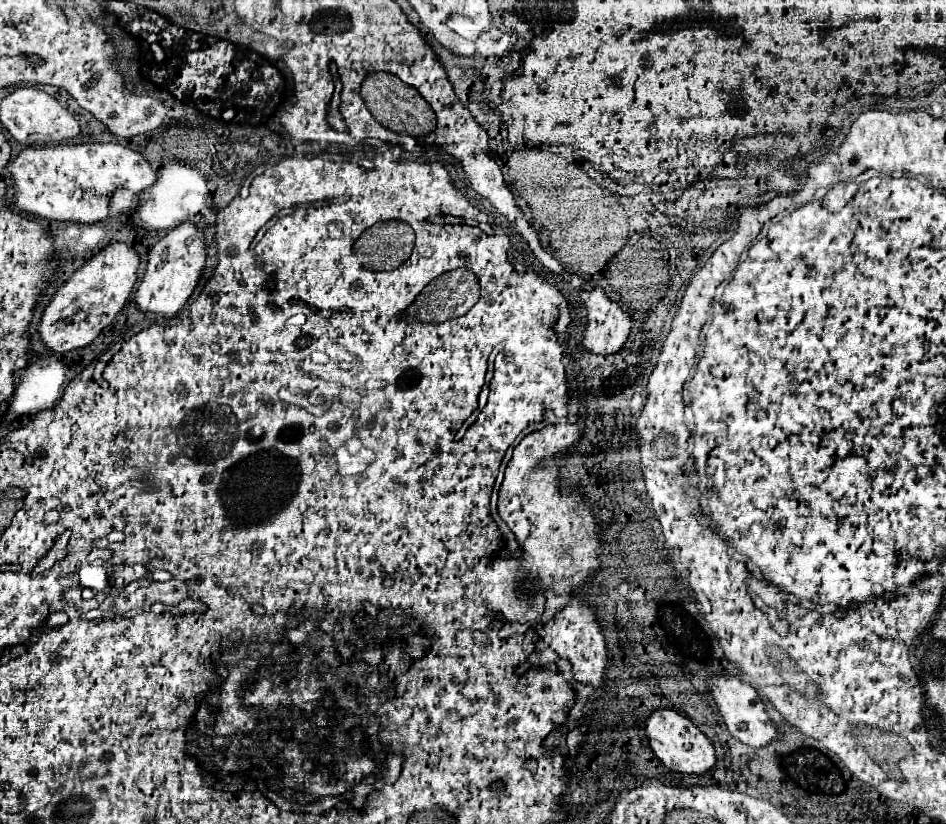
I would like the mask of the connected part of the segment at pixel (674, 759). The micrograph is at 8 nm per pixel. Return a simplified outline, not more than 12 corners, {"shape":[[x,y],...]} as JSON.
{"shape":[[656,708],[644,720],[650,748],[668,770],[704,774],[710,740],[688,716]]}

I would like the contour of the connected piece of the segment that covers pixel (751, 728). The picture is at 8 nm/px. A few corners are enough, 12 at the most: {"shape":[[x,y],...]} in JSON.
{"shape":[[736,676],[706,678],[726,728],[754,748],[776,738],[758,692]]}

